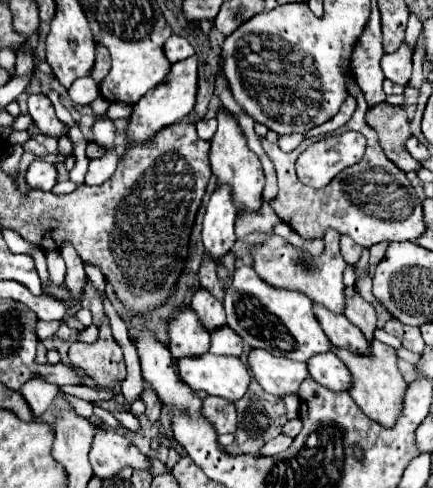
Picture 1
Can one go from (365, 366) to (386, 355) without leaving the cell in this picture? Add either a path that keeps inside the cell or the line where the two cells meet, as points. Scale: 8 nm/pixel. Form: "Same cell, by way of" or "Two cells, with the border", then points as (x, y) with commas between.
Same cell, by way of (375, 365)

